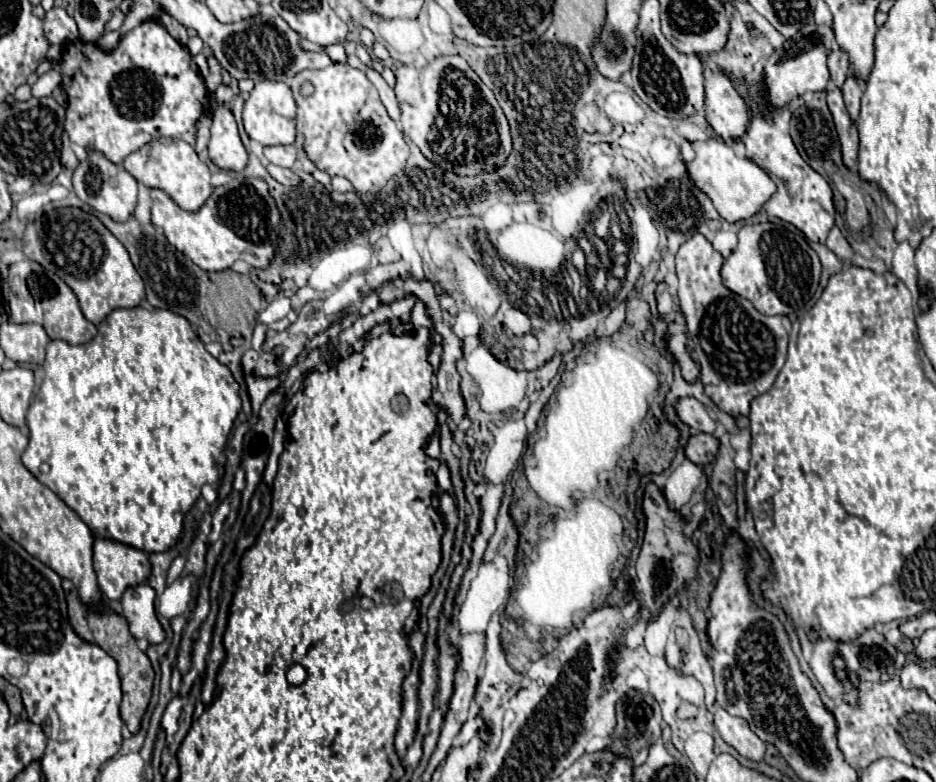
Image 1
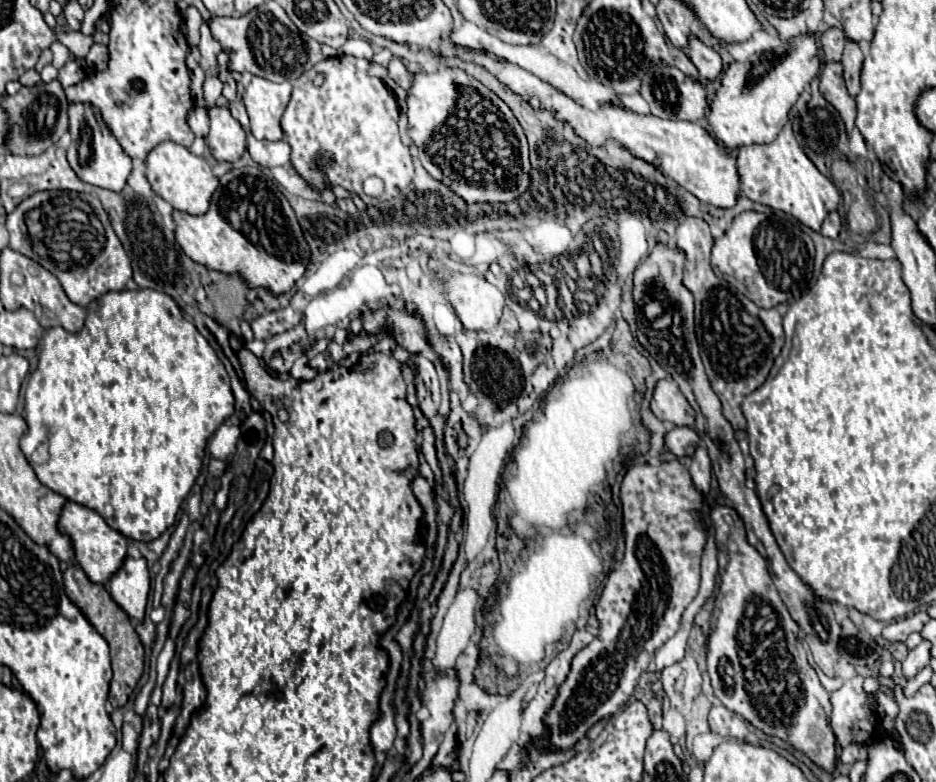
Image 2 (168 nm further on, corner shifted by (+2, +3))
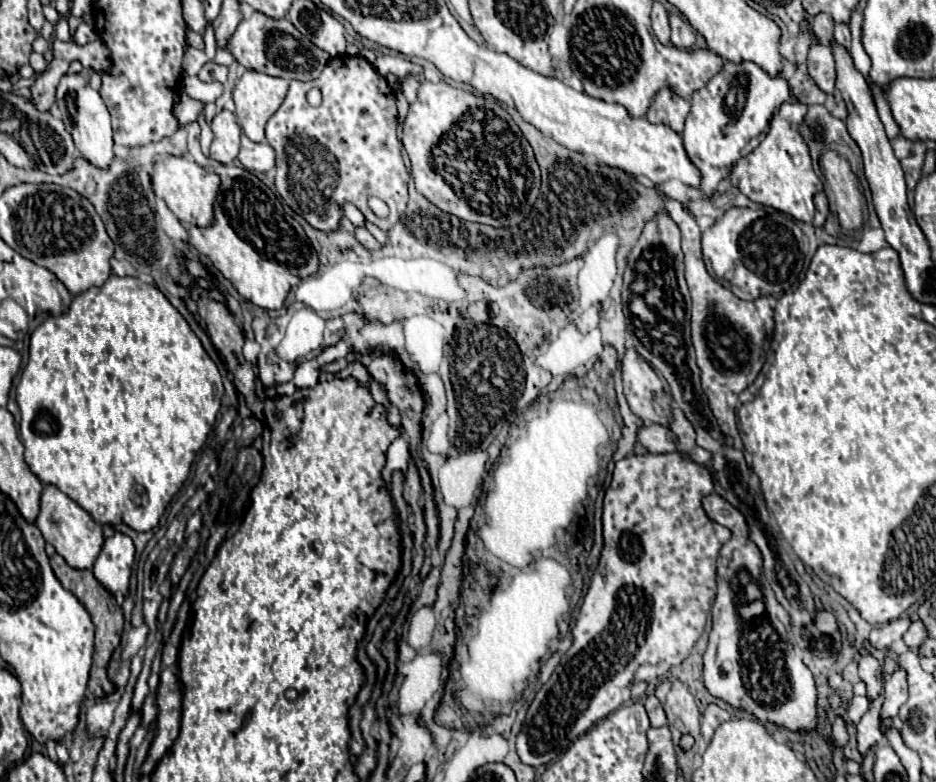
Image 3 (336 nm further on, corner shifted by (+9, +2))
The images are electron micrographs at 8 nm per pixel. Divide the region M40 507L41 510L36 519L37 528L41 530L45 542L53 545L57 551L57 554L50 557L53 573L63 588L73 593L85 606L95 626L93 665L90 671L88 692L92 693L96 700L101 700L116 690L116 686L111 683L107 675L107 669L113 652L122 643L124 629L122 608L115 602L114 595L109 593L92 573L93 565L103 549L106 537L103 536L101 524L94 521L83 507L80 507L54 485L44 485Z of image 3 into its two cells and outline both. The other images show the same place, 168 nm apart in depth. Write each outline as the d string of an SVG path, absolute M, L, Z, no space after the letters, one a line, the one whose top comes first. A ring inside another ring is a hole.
M44 485L40 507L36 524L43 534L45 542L53 545L56 553L61 555L70 567L79 570L93 570L93 565L95 565L106 539L103 536L101 524L94 521L83 507L80 507L54 485Z
M58 554L50 557L50 565L51 568L53 568L55 577L57 577L63 588L73 593L89 612L93 626L95 626L95 641L93 665L91 666L90 679L88 682L88 692L92 693L92 695L96 697L96 700L107 698L108 695L111 695L116 690L116 686L111 683L111 679L109 675L107 675L107 669L113 652L122 643L121 638L124 629L122 608L115 602L114 595L109 593L107 589L96 580L92 570L74 569L74 567L70 567L70 565L65 562L65 559Z

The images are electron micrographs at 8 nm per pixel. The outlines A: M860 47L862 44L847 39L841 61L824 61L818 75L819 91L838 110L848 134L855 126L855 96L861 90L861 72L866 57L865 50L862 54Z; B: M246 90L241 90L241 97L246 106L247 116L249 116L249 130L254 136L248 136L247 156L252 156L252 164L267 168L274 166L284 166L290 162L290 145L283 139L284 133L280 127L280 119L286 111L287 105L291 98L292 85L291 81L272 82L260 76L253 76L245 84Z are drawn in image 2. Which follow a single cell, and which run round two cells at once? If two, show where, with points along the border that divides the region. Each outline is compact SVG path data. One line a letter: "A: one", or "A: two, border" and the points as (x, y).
A: two, border (841, 61), (845, 87), (854, 97)
B: two, border (254, 136), (258, 139), (274, 141), (283, 139)

